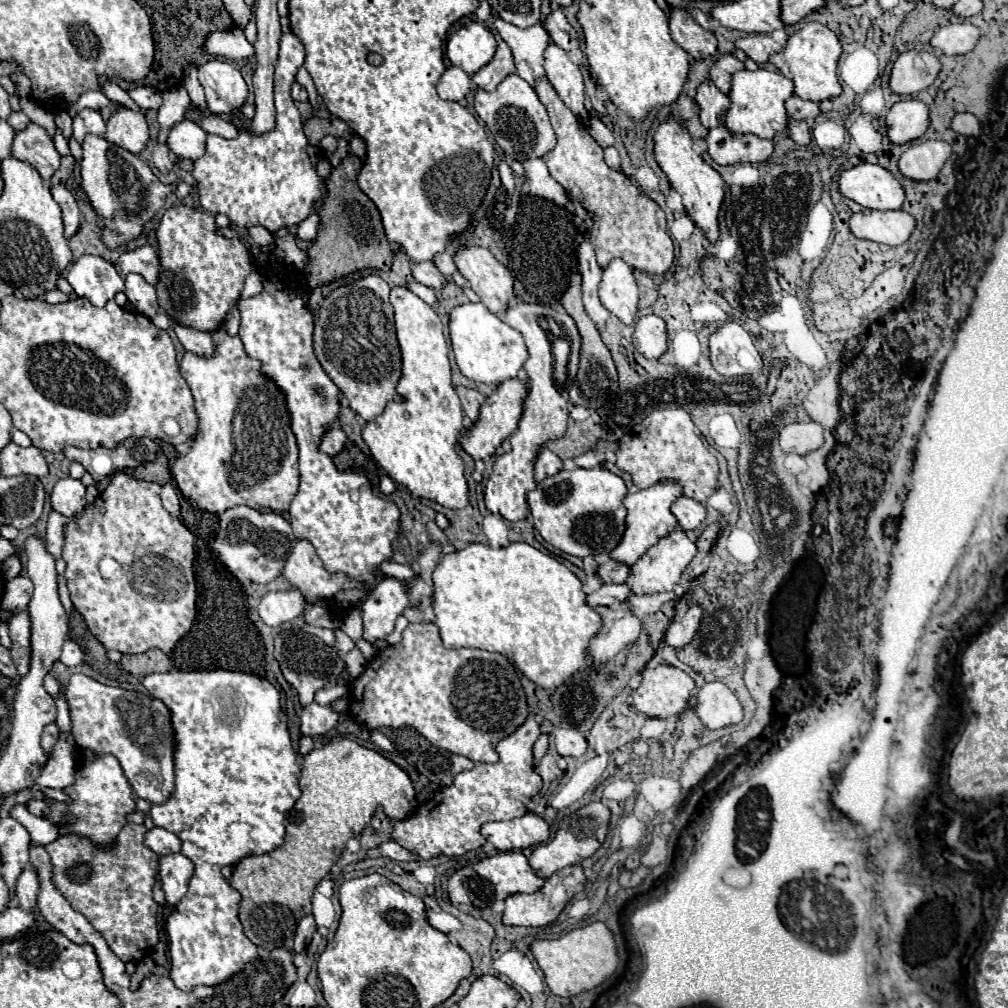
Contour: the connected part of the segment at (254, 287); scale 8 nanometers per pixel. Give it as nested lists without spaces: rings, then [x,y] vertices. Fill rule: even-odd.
[[[256,271],[256,273],[248,275],[246,285],[244,285],[244,293],[242,293],[240,297],[252,297],[252,295],[260,293],[260,289],[262,289],[262,281],[260,281],[260,275],[258,275],[258,271]]]

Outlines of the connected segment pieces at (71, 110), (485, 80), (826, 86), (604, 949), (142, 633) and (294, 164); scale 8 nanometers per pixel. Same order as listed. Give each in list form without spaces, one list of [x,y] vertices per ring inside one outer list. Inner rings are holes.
[[[100,90],[88,91],[83,93],[78,101],[70,106],[67,110],[70,116],[78,114],[78,111],[81,111],[84,108],[102,108],[108,105],[115,105],[116,107],[123,106],[120,103],[110,101]]]
[[[492,31],[492,35],[494,35],[494,39],[498,41],[496,55],[492,57],[492,61],[490,61],[486,67],[482,67],[478,73],[472,75],[472,81],[474,81],[478,87],[486,89],[486,91],[494,91],[494,89],[498,87],[498,83],[500,83],[506,75],[510,75],[510,73],[516,71],[516,69],[514,69],[512,51],[510,51],[508,43],[504,43],[504,39],[500,39],[500,35],[496,35],[496,31]]]
[[[806,23],[800,31],[788,37],[784,51],[770,55],[770,63],[794,83],[794,95],[798,95],[800,99],[820,103],[842,93],[842,87],[836,77],[840,53],[842,53],[840,41],[828,27],[824,27],[822,23]]]
[[[600,921],[574,929],[558,939],[534,941],[530,945],[530,951],[532,951],[534,959],[538,961],[540,969],[544,971],[550,991],[558,997],[570,997],[570,995],[590,991],[590,989],[598,987],[600,983],[604,983],[618,967],[614,937],[612,937],[610,929]]]
[[[116,473],[110,481],[110,485],[96,497],[96,501],[86,507],[82,511],[82,515],[74,521],[68,521],[64,525],[64,547],[62,547],[62,559],[66,561],[66,585],[68,585],[68,591],[70,591],[70,599],[76,607],[76,611],[80,611],[80,615],[84,617],[86,625],[88,625],[88,631],[106,647],[106,649],[116,649],[124,655],[138,655],[138,653],[146,653],[148,649],[160,649],[164,653],[172,651],[172,647],[190,631],[192,623],[194,623],[194,617],[196,617],[196,581],[194,581],[194,535],[182,525],[182,521],[164,511],[162,507],[162,501],[160,501],[160,485],[158,483],[146,483],[142,479],[136,479],[132,475],[126,475],[126,473]],[[108,555],[108,557],[114,557],[120,567],[122,567],[122,579],[116,579],[116,581],[108,581],[104,579],[100,573],[98,573],[98,561]]]
[[[286,33],[280,41],[280,55],[274,77],[276,101],[276,129],[256,137],[248,129],[240,131],[236,139],[208,135],[206,153],[194,161],[192,177],[198,181],[200,205],[208,213],[224,213],[234,225],[250,227],[264,225],[270,233],[280,227],[302,223],[314,201],[320,199],[320,179],[312,165],[314,149],[308,145],[302,131],[300,111],[290,97],[290,87],[296,83],[296,73],[304,65],[304,45],[296,35]]]

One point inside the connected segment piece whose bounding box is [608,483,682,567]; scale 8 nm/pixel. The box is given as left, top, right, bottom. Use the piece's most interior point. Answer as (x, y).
(649, 518)

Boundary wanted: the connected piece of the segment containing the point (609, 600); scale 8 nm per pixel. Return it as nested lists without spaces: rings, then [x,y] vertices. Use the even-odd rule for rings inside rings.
[[[602,585],[598,591],[594,591],[586,597],[586,603],[590,607],[598,607],[598,605],[610,607],[612,603],[626,601],[628,595],[630,595],[630,591],[626,585]]]

